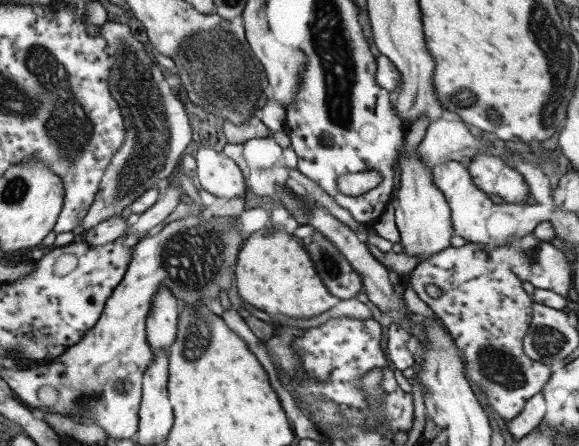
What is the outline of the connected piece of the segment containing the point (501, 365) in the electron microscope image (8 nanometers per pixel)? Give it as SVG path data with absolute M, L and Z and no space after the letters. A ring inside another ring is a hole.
M468 242L461 247L447 247L444 251L420 261L408 275L408 283L412 285L420 301L424 301L438 318L442 319L455 345L467 359L469 379L480 386L493 411L506 423L514 419L524 409L526 401L542 391L553 370L551 365L530 359L523 350L523 339L533 316L532 297L522 288L523 281L509 266L489 257L482 245ZM428 283L438 286L442 295L438 298L428 296L424 288Z

